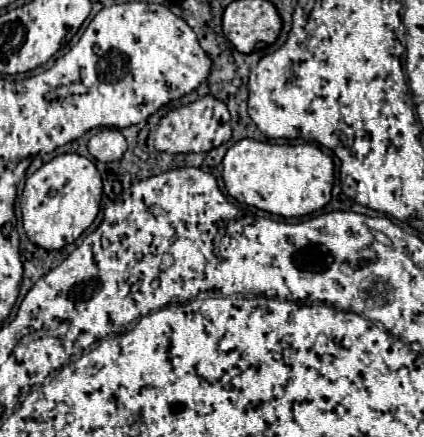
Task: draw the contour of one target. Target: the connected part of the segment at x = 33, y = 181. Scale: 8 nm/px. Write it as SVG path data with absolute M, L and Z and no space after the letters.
M60 154L36 170L24 186L22 194L22 224L28 234L28 240L44 250L60 250L64 244L72 244L98 216L102 198L102 178L96 170L96 164L80 154Z

